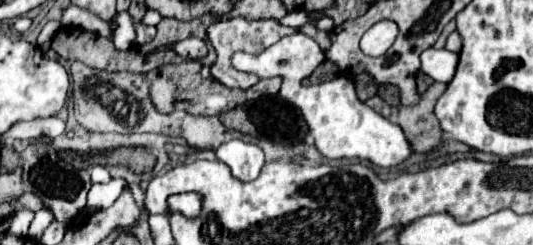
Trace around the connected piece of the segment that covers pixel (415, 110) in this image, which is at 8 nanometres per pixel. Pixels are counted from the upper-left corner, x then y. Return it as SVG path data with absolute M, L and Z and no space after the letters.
M431 84L423 92L421 102L411 108L389 106L379 96L367 98L365 104L371 106L375 112L383 114L387 120L399 124L405 130L407 140L413 144L415 152L427 154L427 152L437 150L443 142L443 130L439 126L439 120L435 118L433 108L435 108L435 102L439 100L439 96L445 92L445 88L447 88L447 84Z

